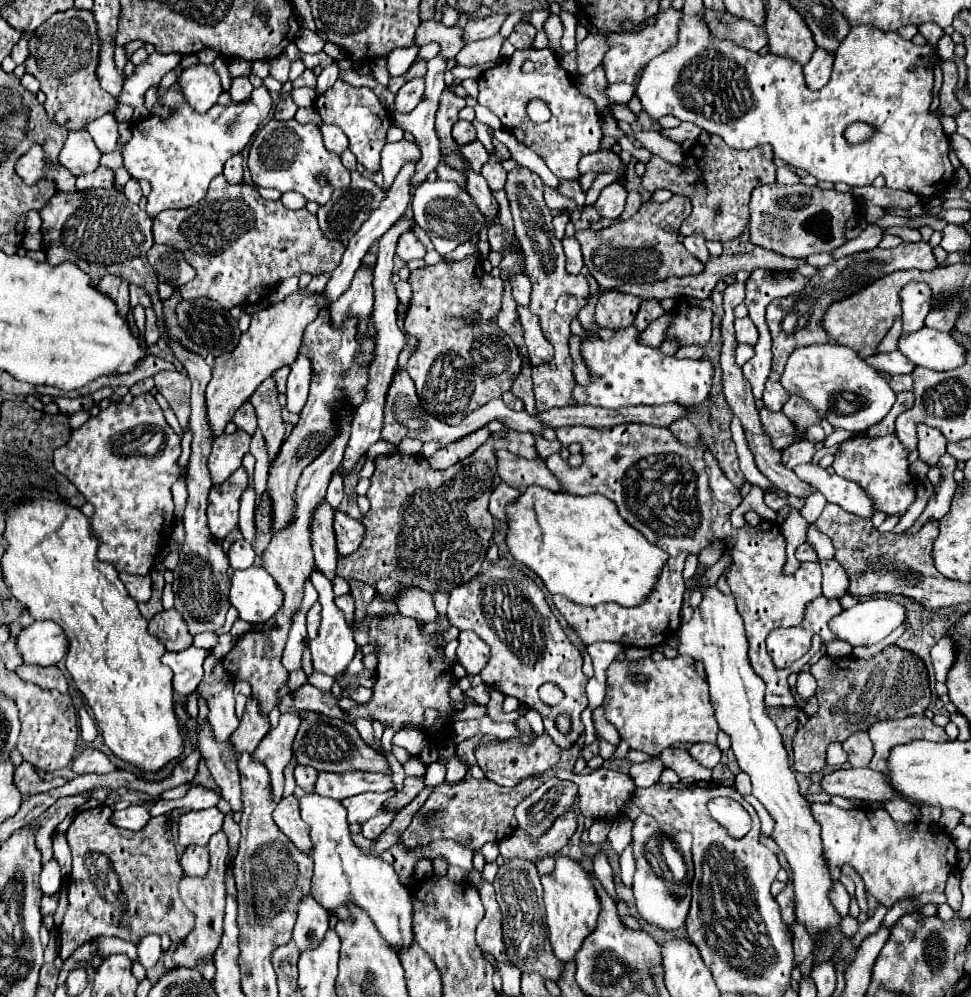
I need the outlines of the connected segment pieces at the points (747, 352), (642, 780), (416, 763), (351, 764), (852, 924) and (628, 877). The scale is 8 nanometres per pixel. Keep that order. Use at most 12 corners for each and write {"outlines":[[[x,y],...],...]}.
{"outlines":[[[737,345],[735,363],[741,367],[753,357],[751,345]],[[659,757],[629,769],[637,787],[657,785],[663,771]],[[411,757],[405,765],[407,777],[420,777],[425,765],[419,757]],[[309,713],[297,763],[331,773],[381,771],[387,757],[351,723]],[[843,917],[841,931],[847,937],[859,931],[857,917]],[[633,843],[621,853],[621,881],[631,885],[635,873]]]}

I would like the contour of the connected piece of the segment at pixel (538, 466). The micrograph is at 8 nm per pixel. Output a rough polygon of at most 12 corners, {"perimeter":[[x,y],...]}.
{"perimeter":[[495,451],[499,477],[521,493],[529,485],[561,491],[543,459]]}

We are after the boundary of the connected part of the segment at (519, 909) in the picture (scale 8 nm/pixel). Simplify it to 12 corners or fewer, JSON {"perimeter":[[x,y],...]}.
{"perimeter":[[505,859],[495,877],[507,959],[559,981],[541,877]]}

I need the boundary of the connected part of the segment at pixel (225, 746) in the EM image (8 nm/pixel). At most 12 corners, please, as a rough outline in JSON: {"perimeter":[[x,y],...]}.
{"perimeter":[[209,723],[197,749],[233,811],[241,809],[237,753],[213,739]]}

